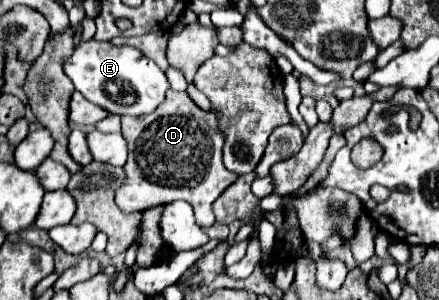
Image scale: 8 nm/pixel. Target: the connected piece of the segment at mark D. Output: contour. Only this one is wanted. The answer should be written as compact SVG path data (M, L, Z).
M167 92L167 100L147 116L123 116L121 118L121 132L129 142L129 160L125 164L127 180L125 184L117 190L115 202L123 212L145 212L147 208L153 206L163 206L171 204L175 200L185 200L193 206L195 210L195 220L201 228L209 228L215 224L215 214L213 214L213 202L239 178L237 174L231 174L223 166L223 142L225 134L219 126L219 118L213 112L201 110L187 92Z

